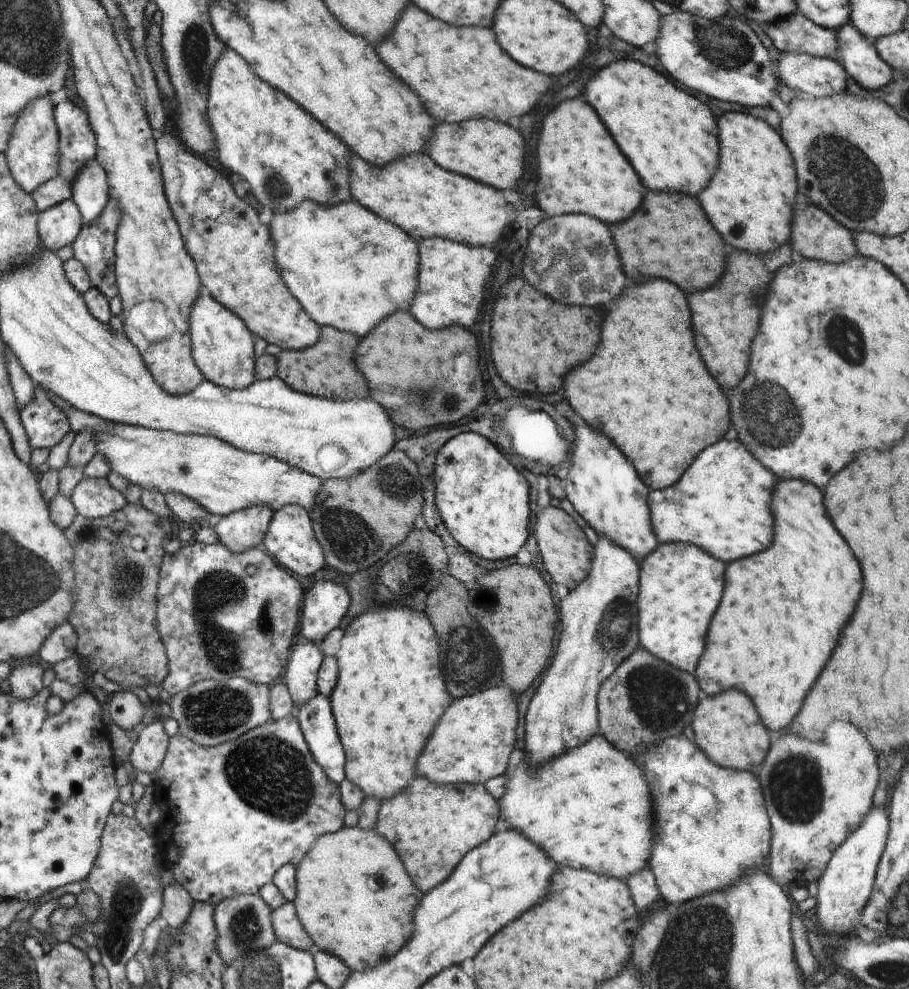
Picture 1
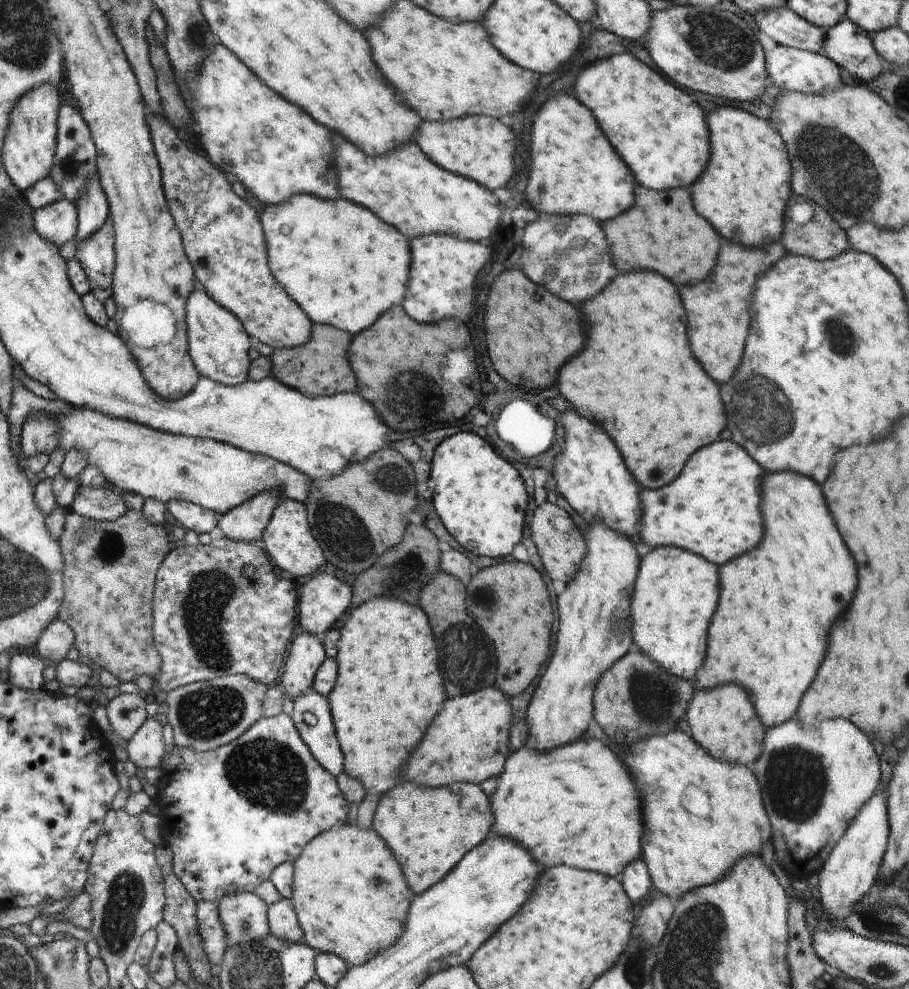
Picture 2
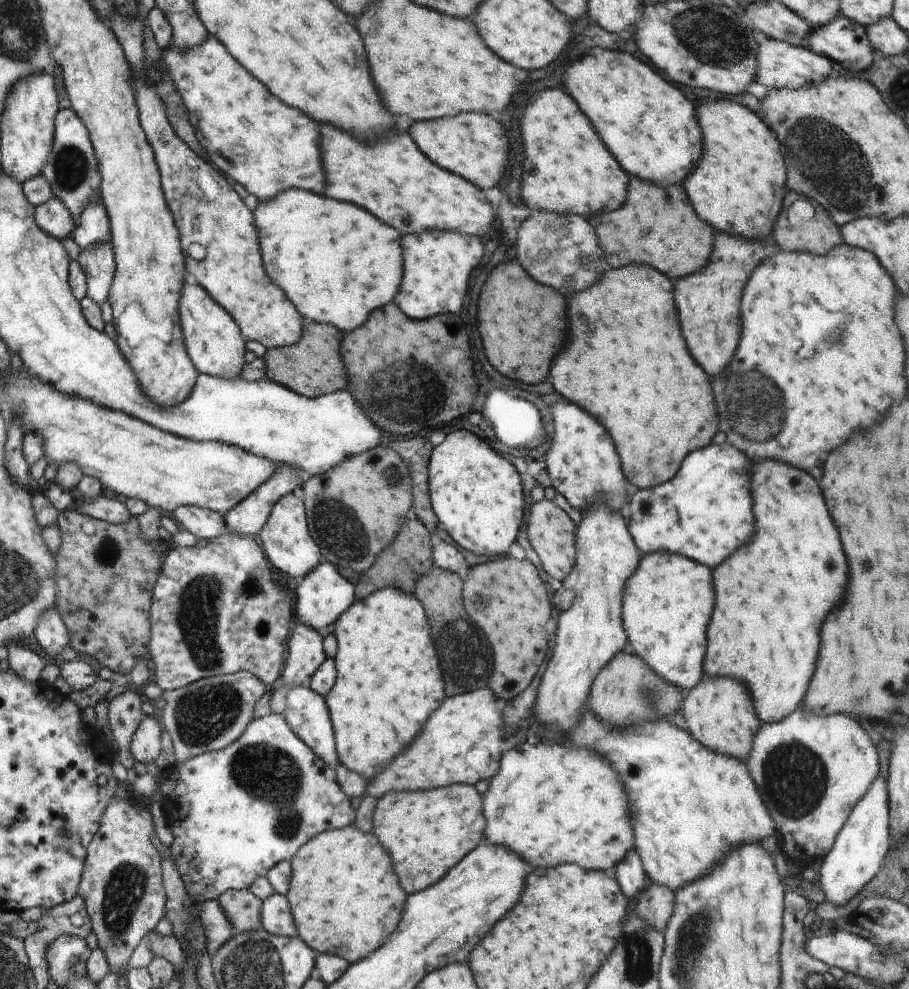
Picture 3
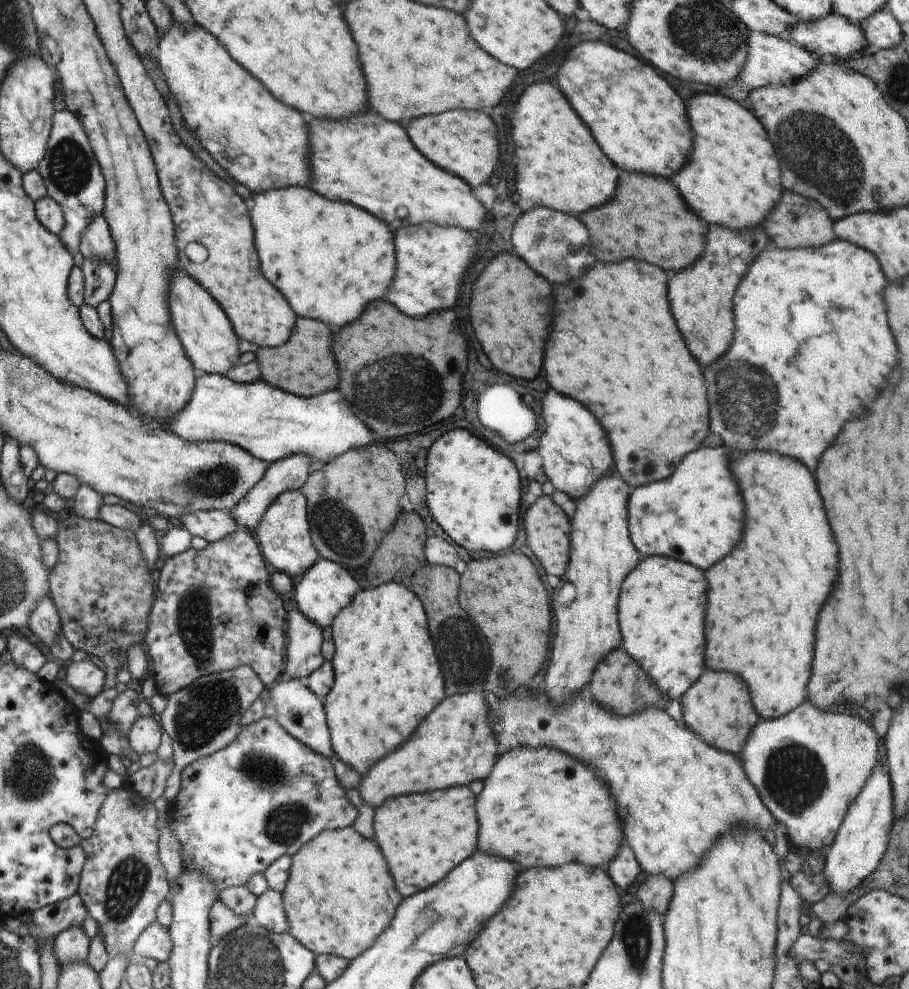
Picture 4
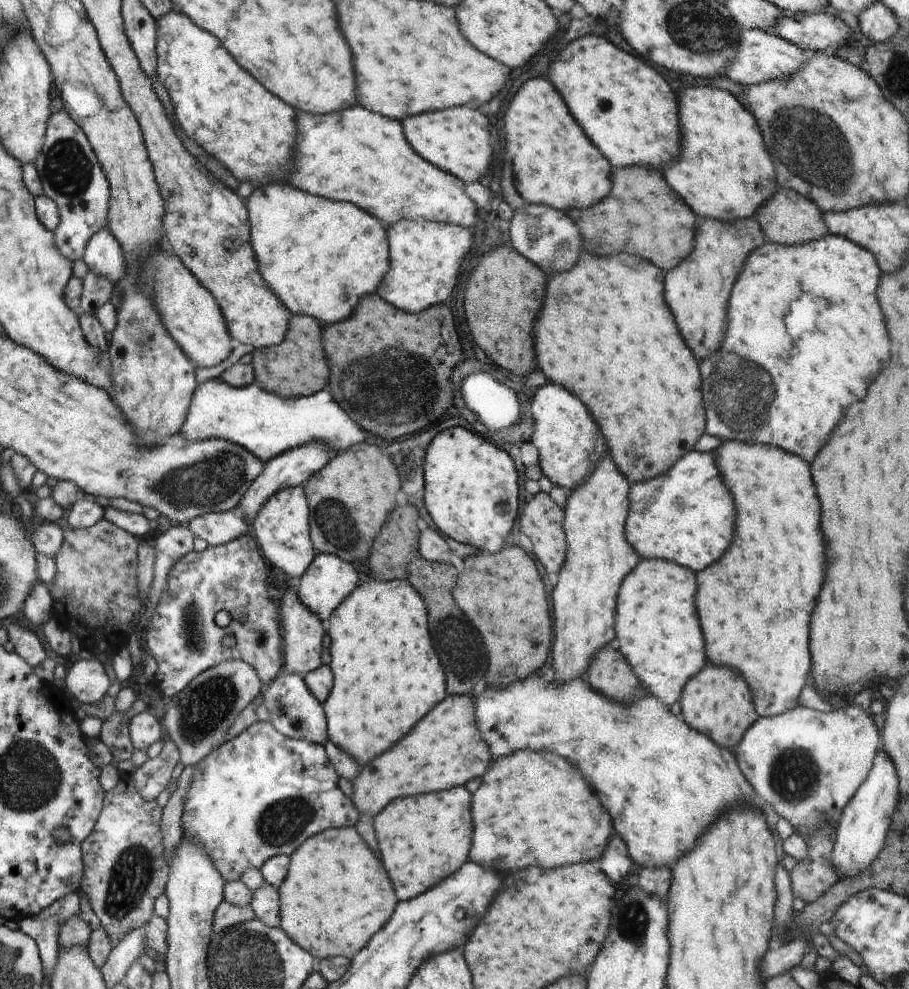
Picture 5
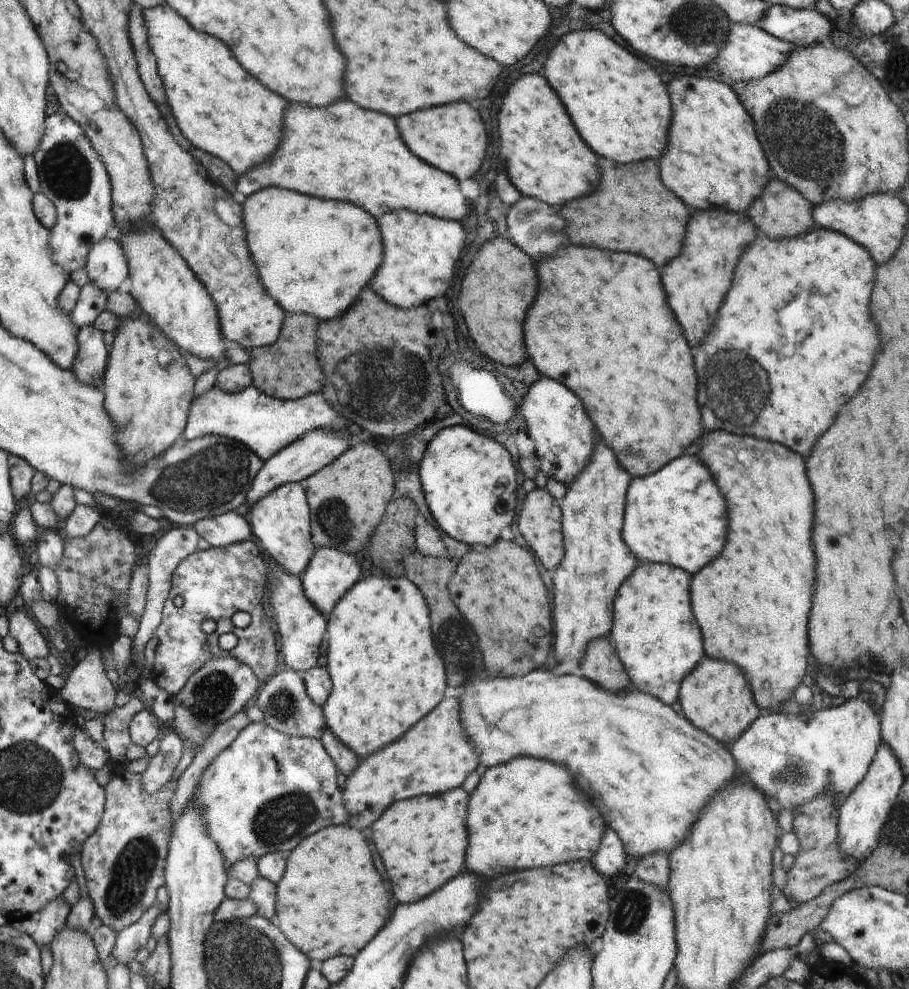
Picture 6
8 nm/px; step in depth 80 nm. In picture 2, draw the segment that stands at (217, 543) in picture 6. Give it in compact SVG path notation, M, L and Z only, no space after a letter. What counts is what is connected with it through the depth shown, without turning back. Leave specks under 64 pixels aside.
M174 500L166 504L170 516L180 522L186 530L199 534L206 534L218 526L219 515L212 509L202 508L200 505L185 500Z

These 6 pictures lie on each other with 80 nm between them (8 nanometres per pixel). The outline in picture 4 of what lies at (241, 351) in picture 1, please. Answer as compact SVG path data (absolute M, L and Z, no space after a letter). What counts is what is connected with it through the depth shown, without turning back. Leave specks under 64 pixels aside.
M176 270L171 278L169 292L172 322L176 325L179 339L183 340L192 364L202 373L226 375L238 360L238 334L234 334L234 325L218 301L190 275L183 276Z

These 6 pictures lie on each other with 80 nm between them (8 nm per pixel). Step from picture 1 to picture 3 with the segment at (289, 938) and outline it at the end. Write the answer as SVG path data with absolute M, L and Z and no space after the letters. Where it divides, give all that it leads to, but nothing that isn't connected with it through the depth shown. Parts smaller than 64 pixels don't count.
M275 892L270 898L263 900L261 923L263 929L273 935L299 937L296 920L287 896Z

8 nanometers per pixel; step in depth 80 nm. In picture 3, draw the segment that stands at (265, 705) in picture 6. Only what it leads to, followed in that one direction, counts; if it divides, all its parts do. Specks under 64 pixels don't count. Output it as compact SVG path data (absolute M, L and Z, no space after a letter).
M290 687L287 689L286 709L282 714L288 720L288 724L315 751L316 756L319 756L333 769L336 768L340 764L340 760L335 744L335 729L326 698L306 687Z

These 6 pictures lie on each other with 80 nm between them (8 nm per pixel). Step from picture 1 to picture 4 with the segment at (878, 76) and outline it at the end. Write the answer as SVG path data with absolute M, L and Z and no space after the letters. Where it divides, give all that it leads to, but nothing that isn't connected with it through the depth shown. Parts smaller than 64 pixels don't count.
M836 12L813 21L800 21L793 28L791 38L816 57L824 54L842 60L856 59L862 54L865 36L859 26Z

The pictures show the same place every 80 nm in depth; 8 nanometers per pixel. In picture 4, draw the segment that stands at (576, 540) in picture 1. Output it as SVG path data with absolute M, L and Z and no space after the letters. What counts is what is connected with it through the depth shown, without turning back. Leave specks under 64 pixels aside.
M542 495L534 498L530 508L524 516L527 534L527 546L537 556L547 574L554 574L562 578L566 574L568 564L568 552L570 552L570 523L563 509L551 499L550 496Z

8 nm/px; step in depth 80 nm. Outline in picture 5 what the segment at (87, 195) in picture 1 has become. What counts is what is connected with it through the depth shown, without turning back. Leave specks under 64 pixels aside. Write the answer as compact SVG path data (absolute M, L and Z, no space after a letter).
M107 226L91 236L83 259L90 271L108 277L114 285L125 277L126 261L123 250Z

